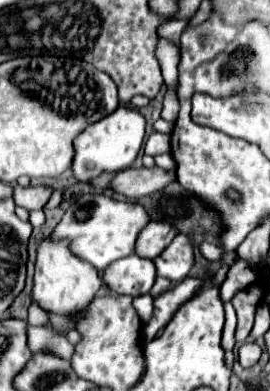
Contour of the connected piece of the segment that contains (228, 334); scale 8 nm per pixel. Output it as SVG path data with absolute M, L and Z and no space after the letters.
M224 303L224 311L226 311L226 323L224 323L224 331L222 331L222 349L232 351L234 349L236 313L234 313L234 307L230 303Z

